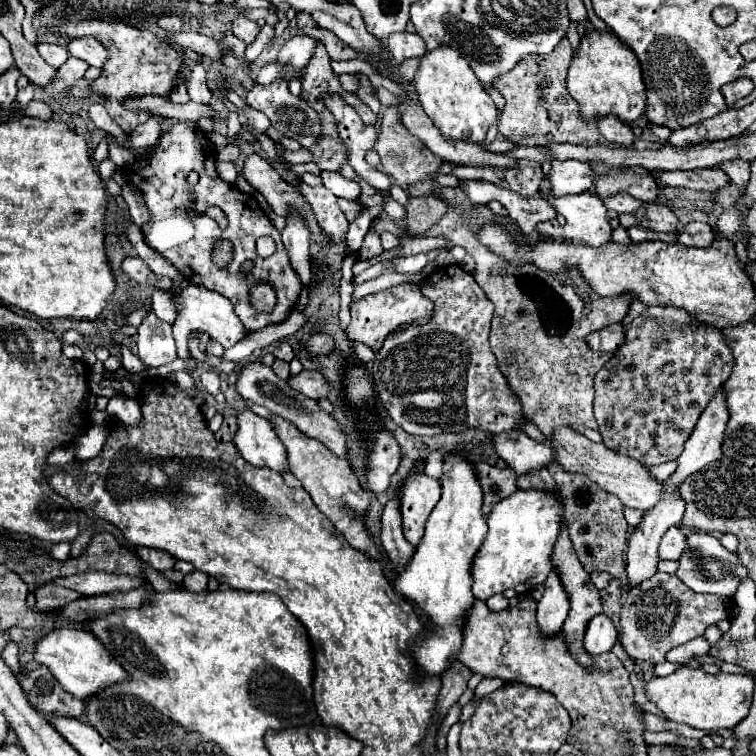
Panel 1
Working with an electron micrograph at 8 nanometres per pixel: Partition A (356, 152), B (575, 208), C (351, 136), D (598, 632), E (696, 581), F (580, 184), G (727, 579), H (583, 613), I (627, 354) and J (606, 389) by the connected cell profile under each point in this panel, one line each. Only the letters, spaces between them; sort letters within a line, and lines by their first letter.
A C
B
D
E G
F
H
I J

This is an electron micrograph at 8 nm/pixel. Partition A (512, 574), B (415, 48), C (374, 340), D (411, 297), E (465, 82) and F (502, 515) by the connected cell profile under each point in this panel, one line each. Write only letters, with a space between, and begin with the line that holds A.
A F
B
C D
E

